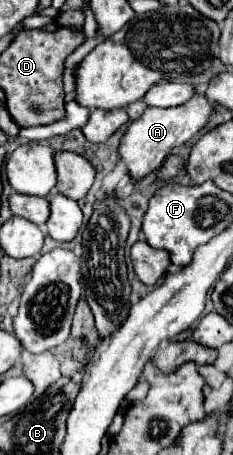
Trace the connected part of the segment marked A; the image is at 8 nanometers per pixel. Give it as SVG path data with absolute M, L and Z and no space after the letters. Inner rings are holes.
M196 91L192 95L192 99L188 99L186 103L182 103L178 107L168 107L168 109L148 107L140 115L140 119L130 123L130 127L126 129L126 135L122 137L120 151L118 151L120 159L126 161L126 165L128 165L128 171L132 175L132 179L138 181L144 175L148 175L150 171L156 171L164 163L164 159L170 155L170 151L174 147L184 145L198 131L202 131L206 127L212 113L214 113L214 103L210 103L206 99L206 95L200 93L200 91Z

